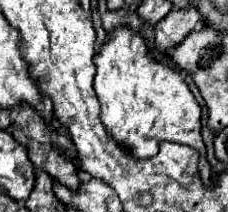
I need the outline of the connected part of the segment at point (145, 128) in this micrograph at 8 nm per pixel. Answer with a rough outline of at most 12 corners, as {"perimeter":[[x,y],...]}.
{"perimeter":[[116,28],[94,58],[108,136],[136,160],[162,142],[212,168],[182,76]]}

